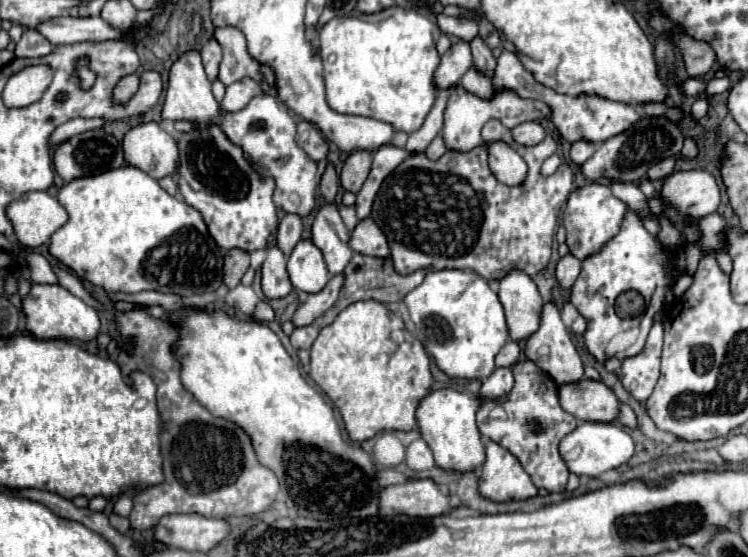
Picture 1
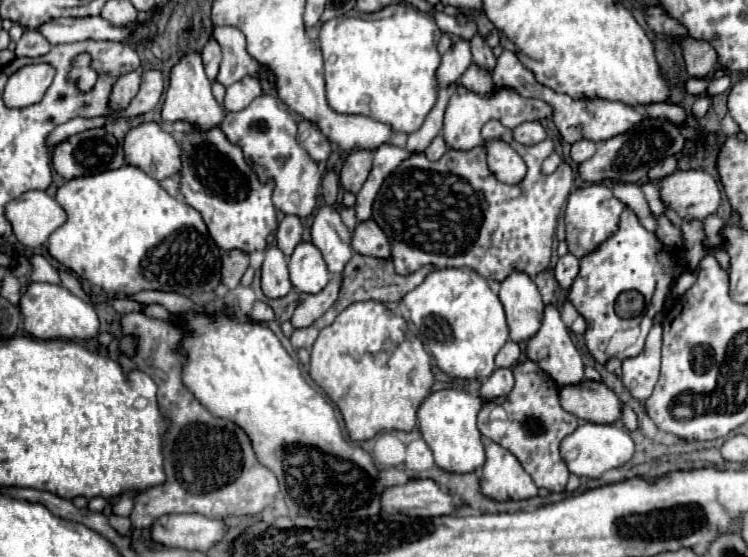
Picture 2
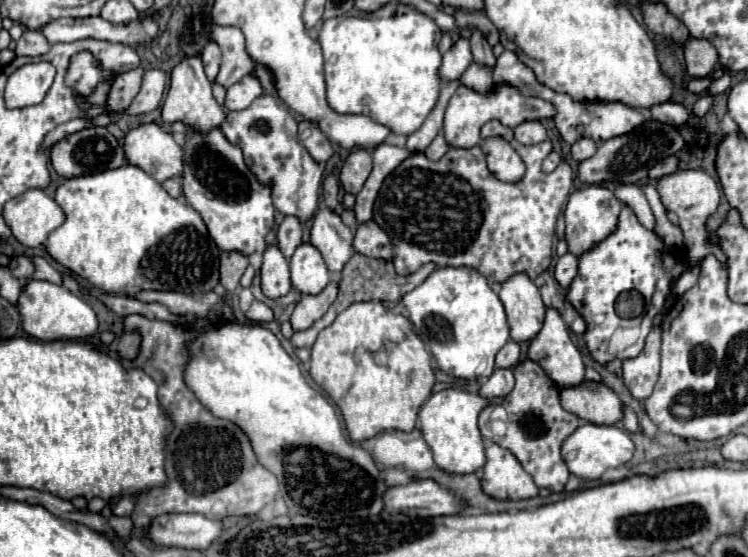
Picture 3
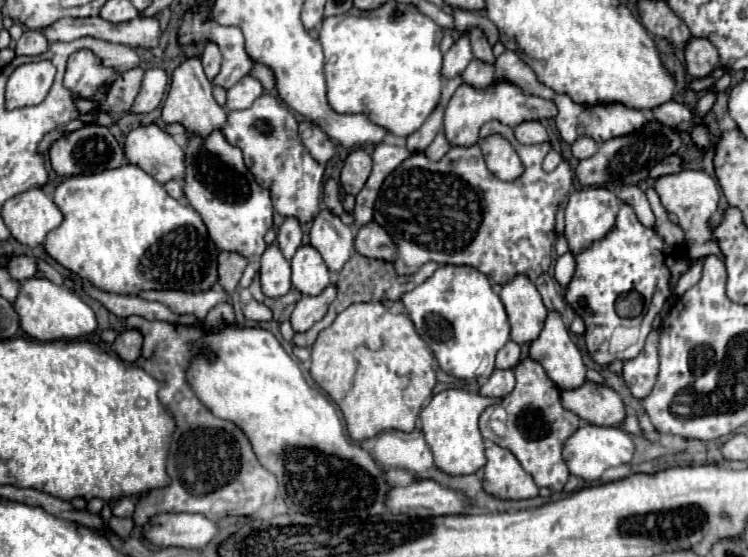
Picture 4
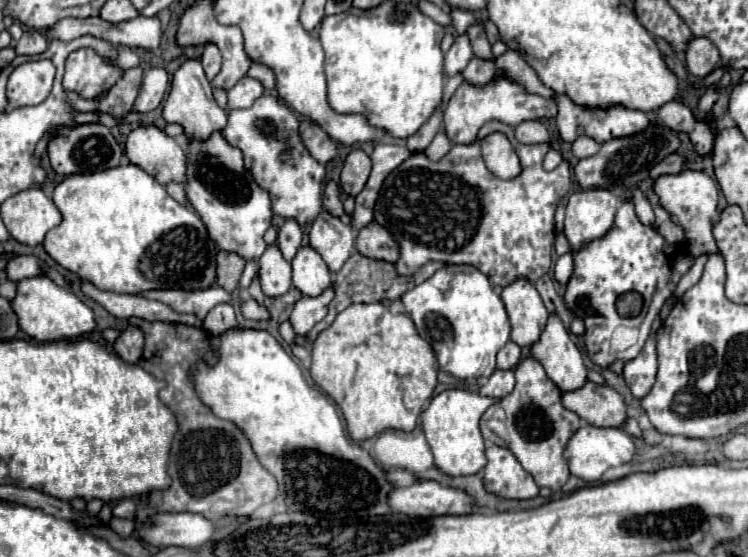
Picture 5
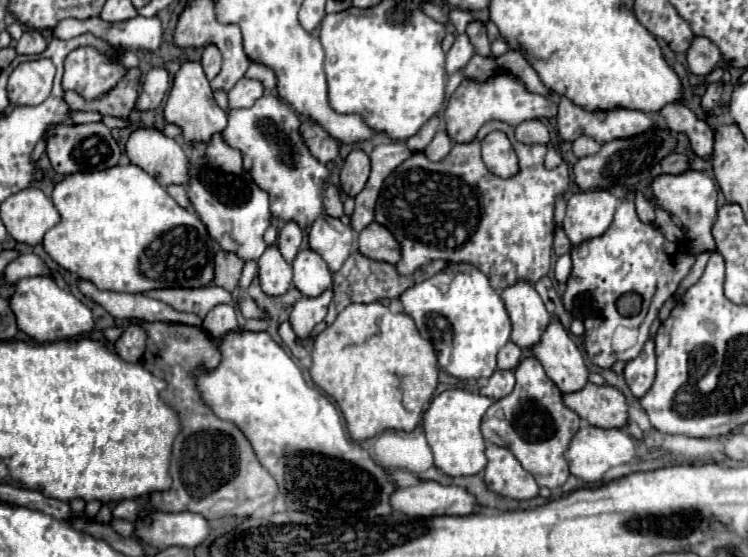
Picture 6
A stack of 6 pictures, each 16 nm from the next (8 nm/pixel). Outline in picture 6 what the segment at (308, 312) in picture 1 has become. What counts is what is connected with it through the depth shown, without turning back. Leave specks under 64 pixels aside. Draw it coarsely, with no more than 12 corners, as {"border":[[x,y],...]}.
{"border":[[332,290],[302,298],[290,312],[290,326],[302,346],[324,320]]}

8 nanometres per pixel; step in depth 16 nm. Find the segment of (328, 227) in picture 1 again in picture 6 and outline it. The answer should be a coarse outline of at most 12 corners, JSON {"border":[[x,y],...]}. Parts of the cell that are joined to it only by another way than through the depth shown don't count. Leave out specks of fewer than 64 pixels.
{"border":[[320,214],[308,244],[338,272],[352,254],[352,230]]}

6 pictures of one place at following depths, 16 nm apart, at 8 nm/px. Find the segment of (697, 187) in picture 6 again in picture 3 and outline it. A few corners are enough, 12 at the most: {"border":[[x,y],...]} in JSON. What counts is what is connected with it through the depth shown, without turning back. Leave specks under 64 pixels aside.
{"border":[[680,170],[656,182],[664,208],[686,234],[690,266],[708,254],[708,218],[720,190],[704,170]]}

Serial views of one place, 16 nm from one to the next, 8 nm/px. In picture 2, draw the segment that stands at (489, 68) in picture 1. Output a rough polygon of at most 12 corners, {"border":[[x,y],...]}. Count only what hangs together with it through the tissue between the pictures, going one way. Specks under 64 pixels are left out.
{"border":[[476,32],[470,40],[474,62],[492,70],[496,58]]}

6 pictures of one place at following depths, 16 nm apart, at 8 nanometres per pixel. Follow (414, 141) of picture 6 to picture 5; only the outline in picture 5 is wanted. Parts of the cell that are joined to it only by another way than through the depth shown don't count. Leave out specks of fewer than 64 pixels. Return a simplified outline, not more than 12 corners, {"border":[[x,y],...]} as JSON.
{"border":[[438,110],[414,136],[408,150],[422,152],[442,126]]}

